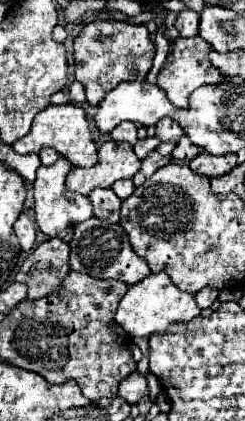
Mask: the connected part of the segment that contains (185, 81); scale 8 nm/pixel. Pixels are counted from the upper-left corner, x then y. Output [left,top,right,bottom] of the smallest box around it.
[157,35,223,107]

